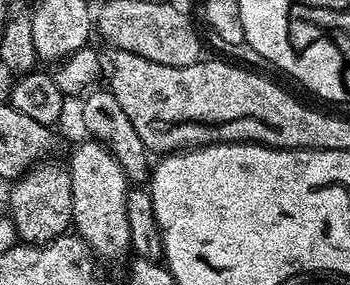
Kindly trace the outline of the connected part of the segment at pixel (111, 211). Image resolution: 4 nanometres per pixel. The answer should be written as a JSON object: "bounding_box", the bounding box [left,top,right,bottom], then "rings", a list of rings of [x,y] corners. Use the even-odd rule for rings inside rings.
{"bounding_box":[69,138,131,261],"rings":[[[87,138],[84,144],[79,144],[72,150],[69,171],[73,190],[71,223],[74,231],[100,261],[119,260],[123,255],[128,255],[131,252],[127,209],[129,181],[121,170],[121,162],[113,158],[104,144],[94,138]]]}

